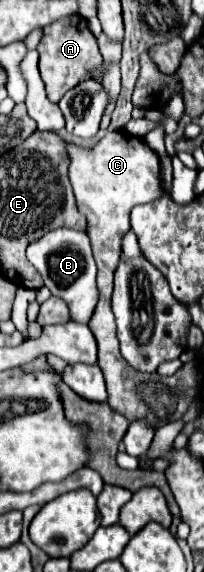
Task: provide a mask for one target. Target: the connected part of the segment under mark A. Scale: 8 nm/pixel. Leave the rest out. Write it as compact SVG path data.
M68 16L44 26L44 36L38 44L40 52L40 76L46 84L46 94L52 102L58 102L70 88L74 88L90 70L102 64L102 54L92 32L88 32L86 18Z

